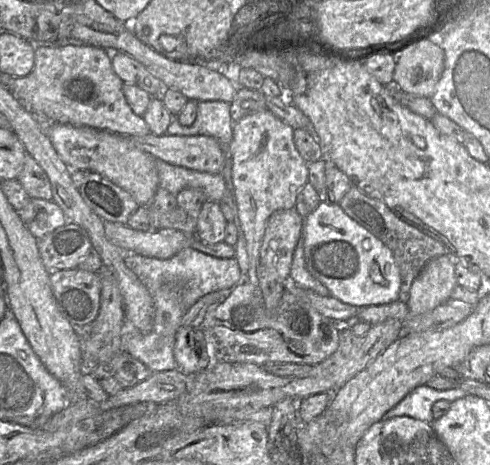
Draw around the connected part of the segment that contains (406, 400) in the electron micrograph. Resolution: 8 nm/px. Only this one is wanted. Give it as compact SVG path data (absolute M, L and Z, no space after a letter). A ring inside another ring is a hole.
M427 385L418 386L407 394L396 406L387 411L382 420L408 416L431 424L434 420L432 407L436 401L447 400L453 402L466 395L466 392L460 388L437 390Z

